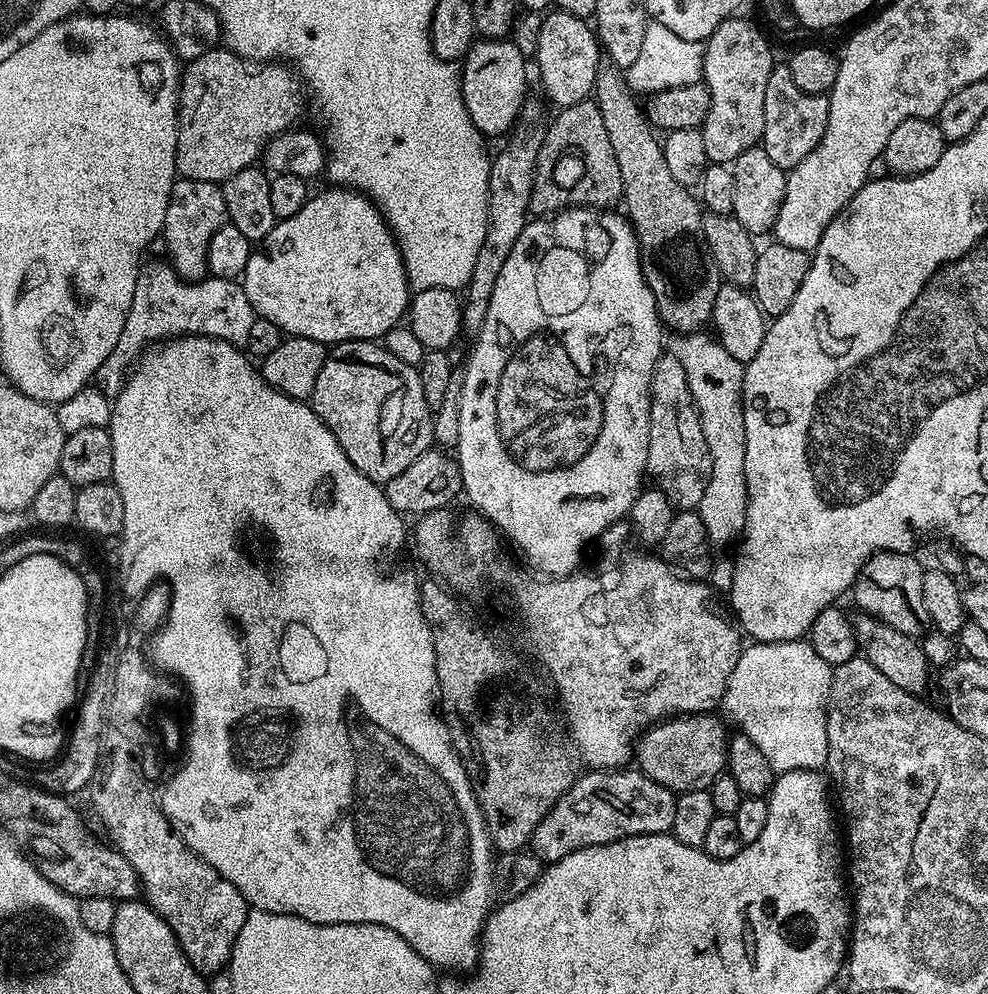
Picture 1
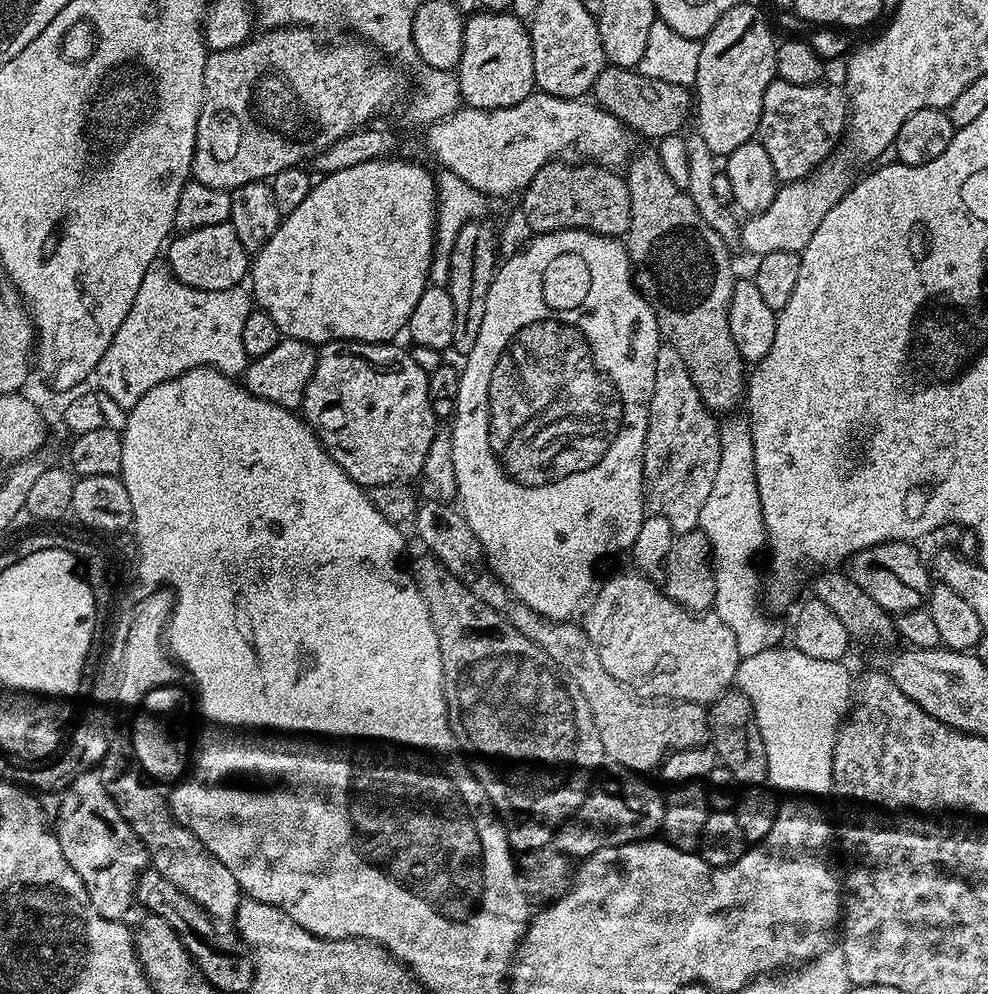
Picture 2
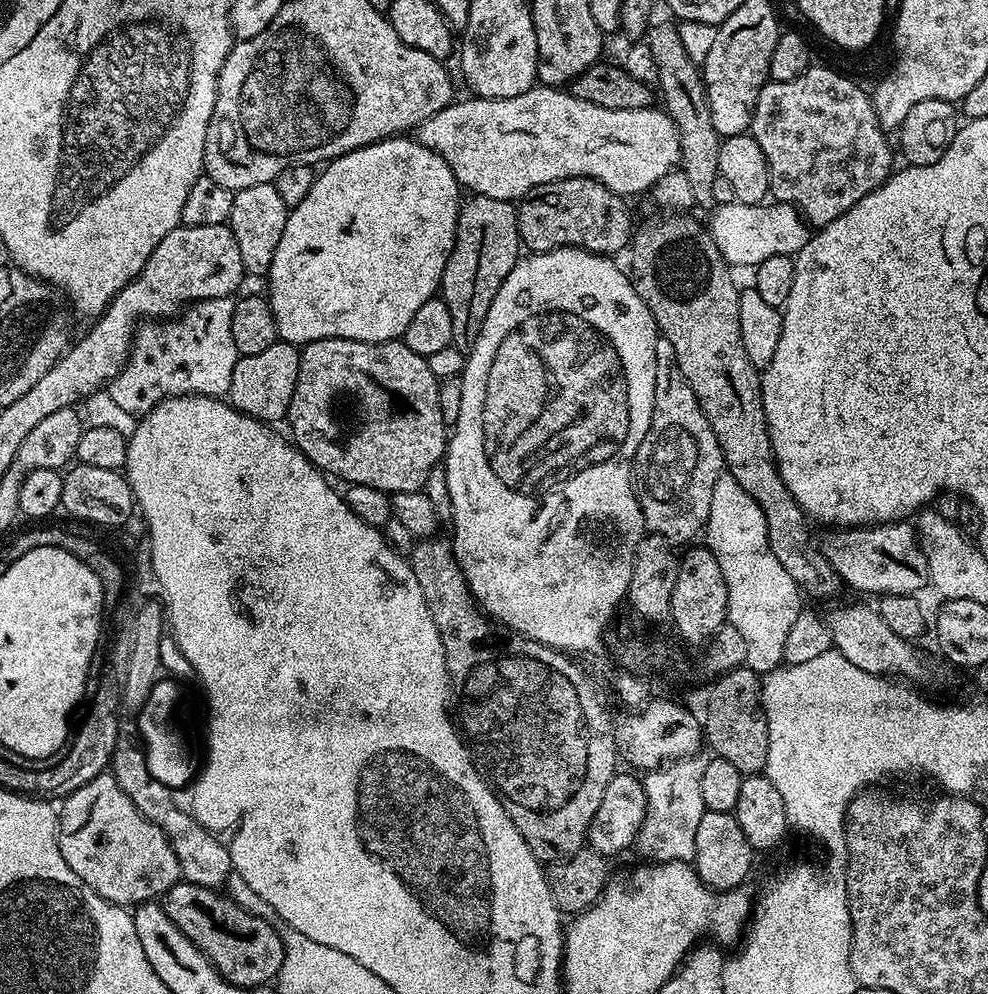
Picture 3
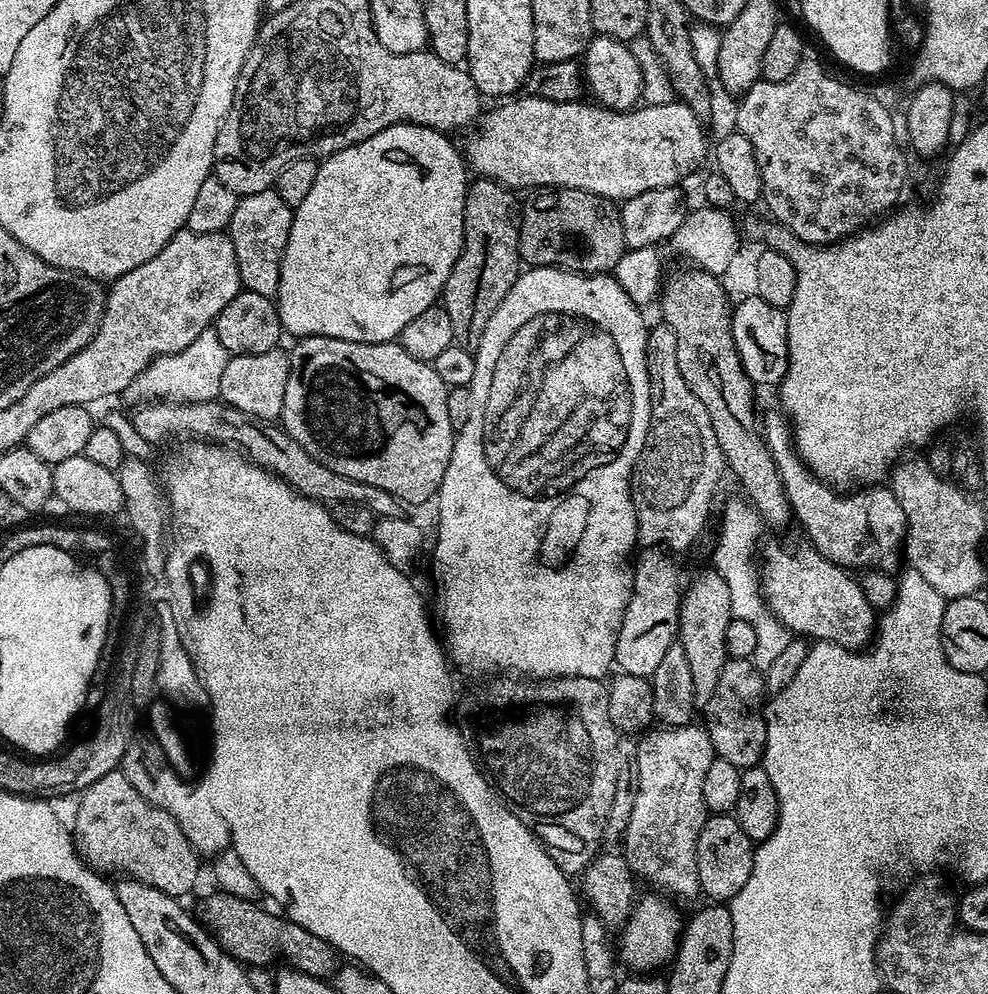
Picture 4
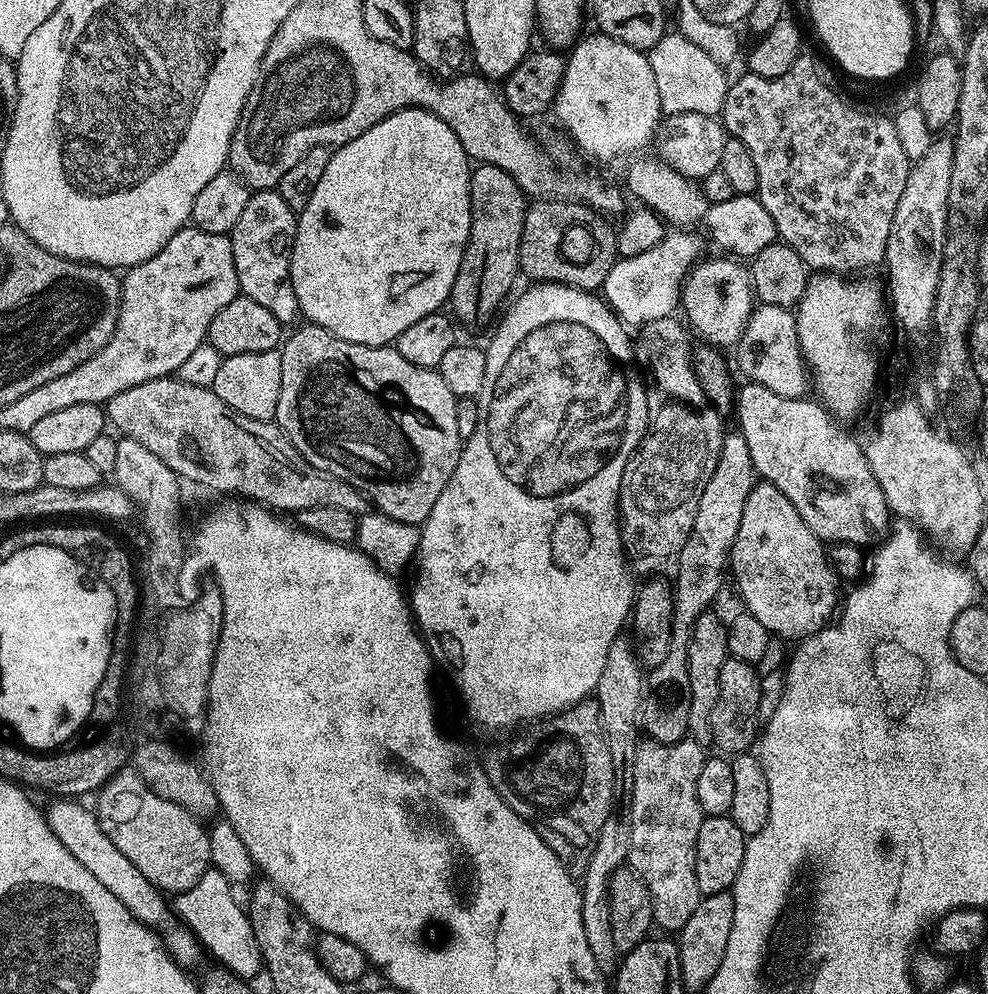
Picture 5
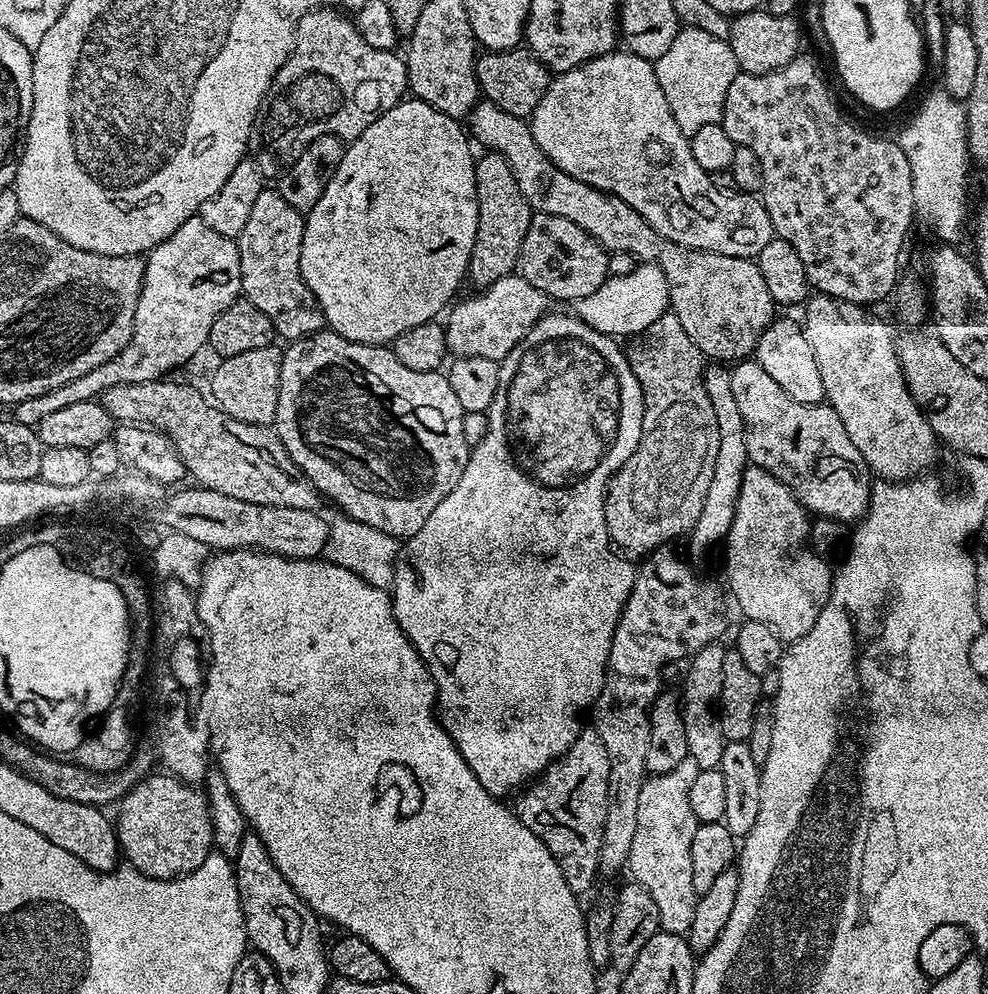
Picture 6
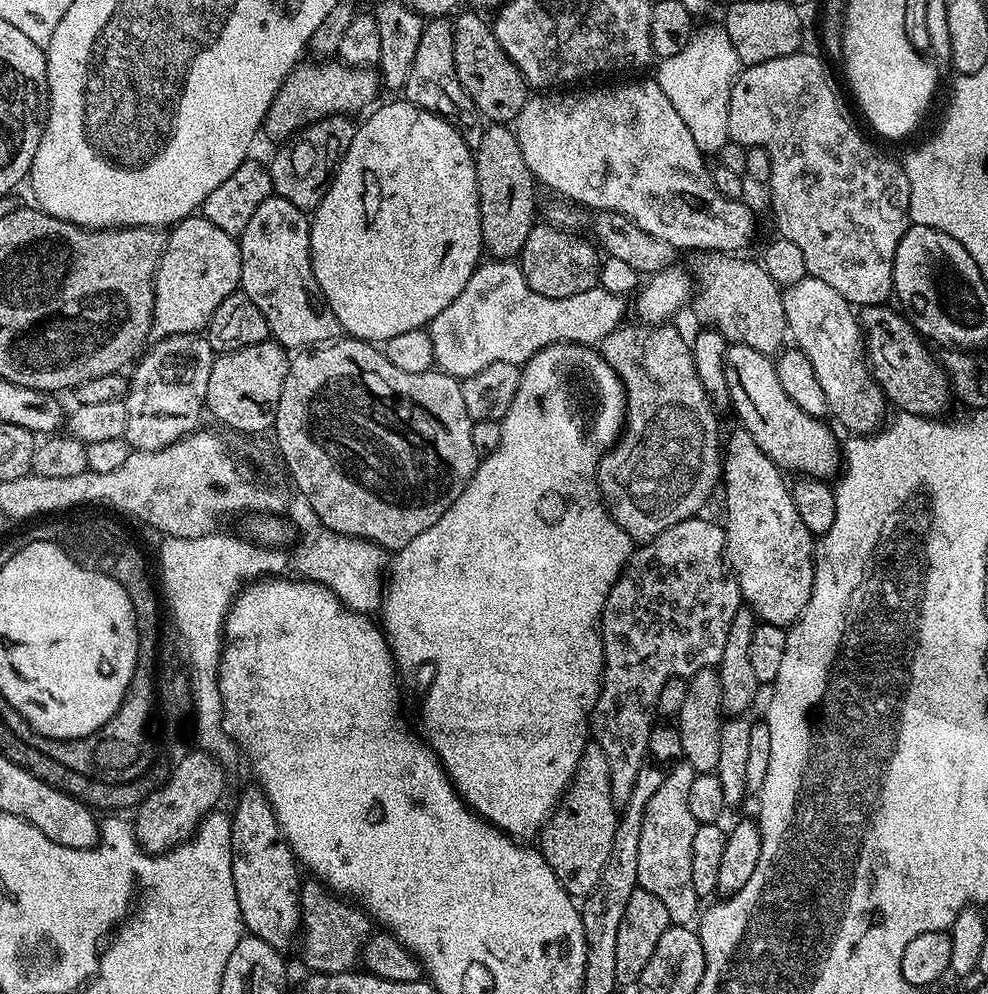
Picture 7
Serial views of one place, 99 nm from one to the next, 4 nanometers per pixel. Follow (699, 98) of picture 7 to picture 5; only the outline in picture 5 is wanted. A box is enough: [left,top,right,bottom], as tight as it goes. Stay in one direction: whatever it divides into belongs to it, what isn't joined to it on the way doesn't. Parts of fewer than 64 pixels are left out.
[647,38,727,116]

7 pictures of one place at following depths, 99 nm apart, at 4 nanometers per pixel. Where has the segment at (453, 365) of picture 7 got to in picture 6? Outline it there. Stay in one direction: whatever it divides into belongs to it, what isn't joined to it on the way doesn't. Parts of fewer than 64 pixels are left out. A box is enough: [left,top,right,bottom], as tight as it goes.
[447,262,669,362]

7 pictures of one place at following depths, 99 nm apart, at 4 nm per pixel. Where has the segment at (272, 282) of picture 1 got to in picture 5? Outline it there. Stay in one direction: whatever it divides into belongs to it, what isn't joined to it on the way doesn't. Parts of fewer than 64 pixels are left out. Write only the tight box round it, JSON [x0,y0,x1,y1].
[288,108,470,348]

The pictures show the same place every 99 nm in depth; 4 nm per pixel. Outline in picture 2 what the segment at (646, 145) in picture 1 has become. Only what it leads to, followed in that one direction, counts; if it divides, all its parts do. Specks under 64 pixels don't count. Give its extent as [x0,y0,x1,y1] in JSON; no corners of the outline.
[626,151,746,413]

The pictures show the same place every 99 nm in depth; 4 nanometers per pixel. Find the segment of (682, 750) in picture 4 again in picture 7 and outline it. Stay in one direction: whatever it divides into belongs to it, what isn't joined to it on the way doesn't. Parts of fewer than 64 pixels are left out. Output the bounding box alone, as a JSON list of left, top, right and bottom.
[638,762,702,926]

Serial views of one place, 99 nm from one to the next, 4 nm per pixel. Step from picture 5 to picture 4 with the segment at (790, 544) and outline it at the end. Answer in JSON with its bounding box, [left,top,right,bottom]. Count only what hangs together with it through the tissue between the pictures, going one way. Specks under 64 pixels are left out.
[760,542,878,650]

